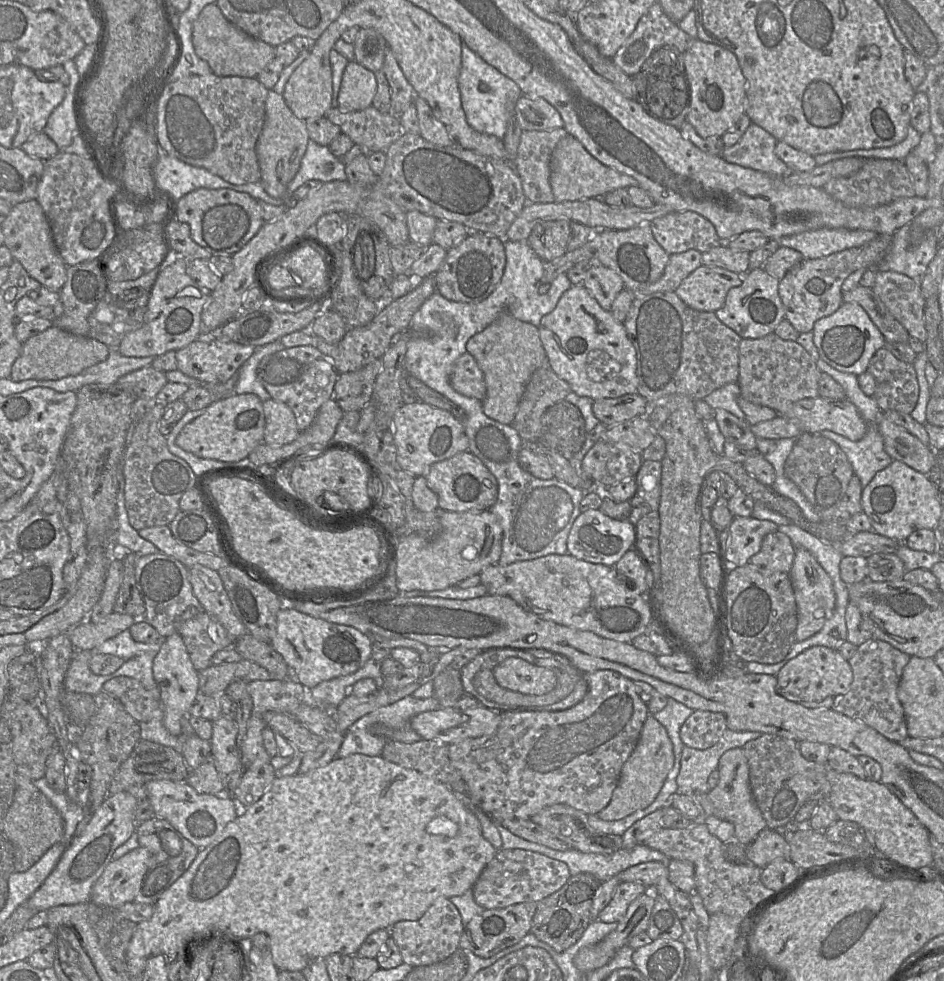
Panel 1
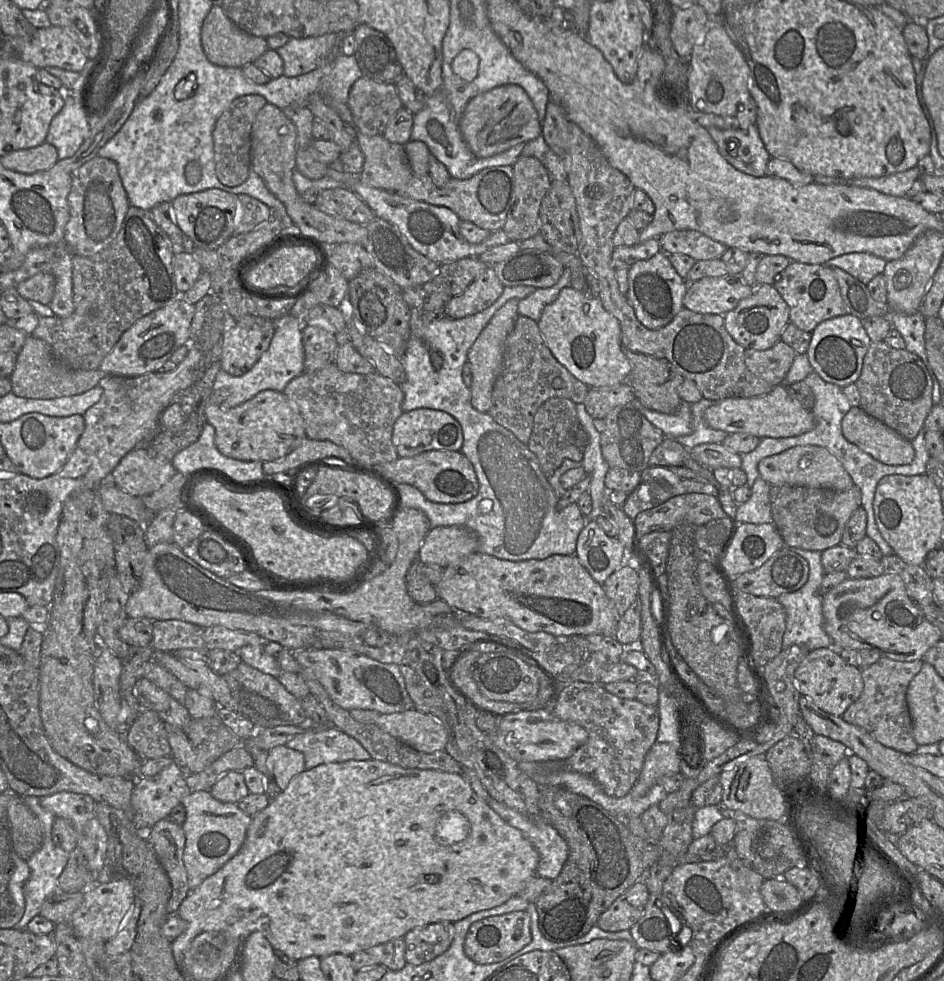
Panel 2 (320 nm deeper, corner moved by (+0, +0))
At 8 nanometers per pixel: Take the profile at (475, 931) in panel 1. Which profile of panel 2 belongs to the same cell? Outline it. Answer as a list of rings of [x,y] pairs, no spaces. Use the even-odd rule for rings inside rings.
[[[514,911],[507,914],[490,916],[472,923],[464,941],[464,953],[478,964],[500,962],[518,952],[532,940],[530,916],[525,911]]]

